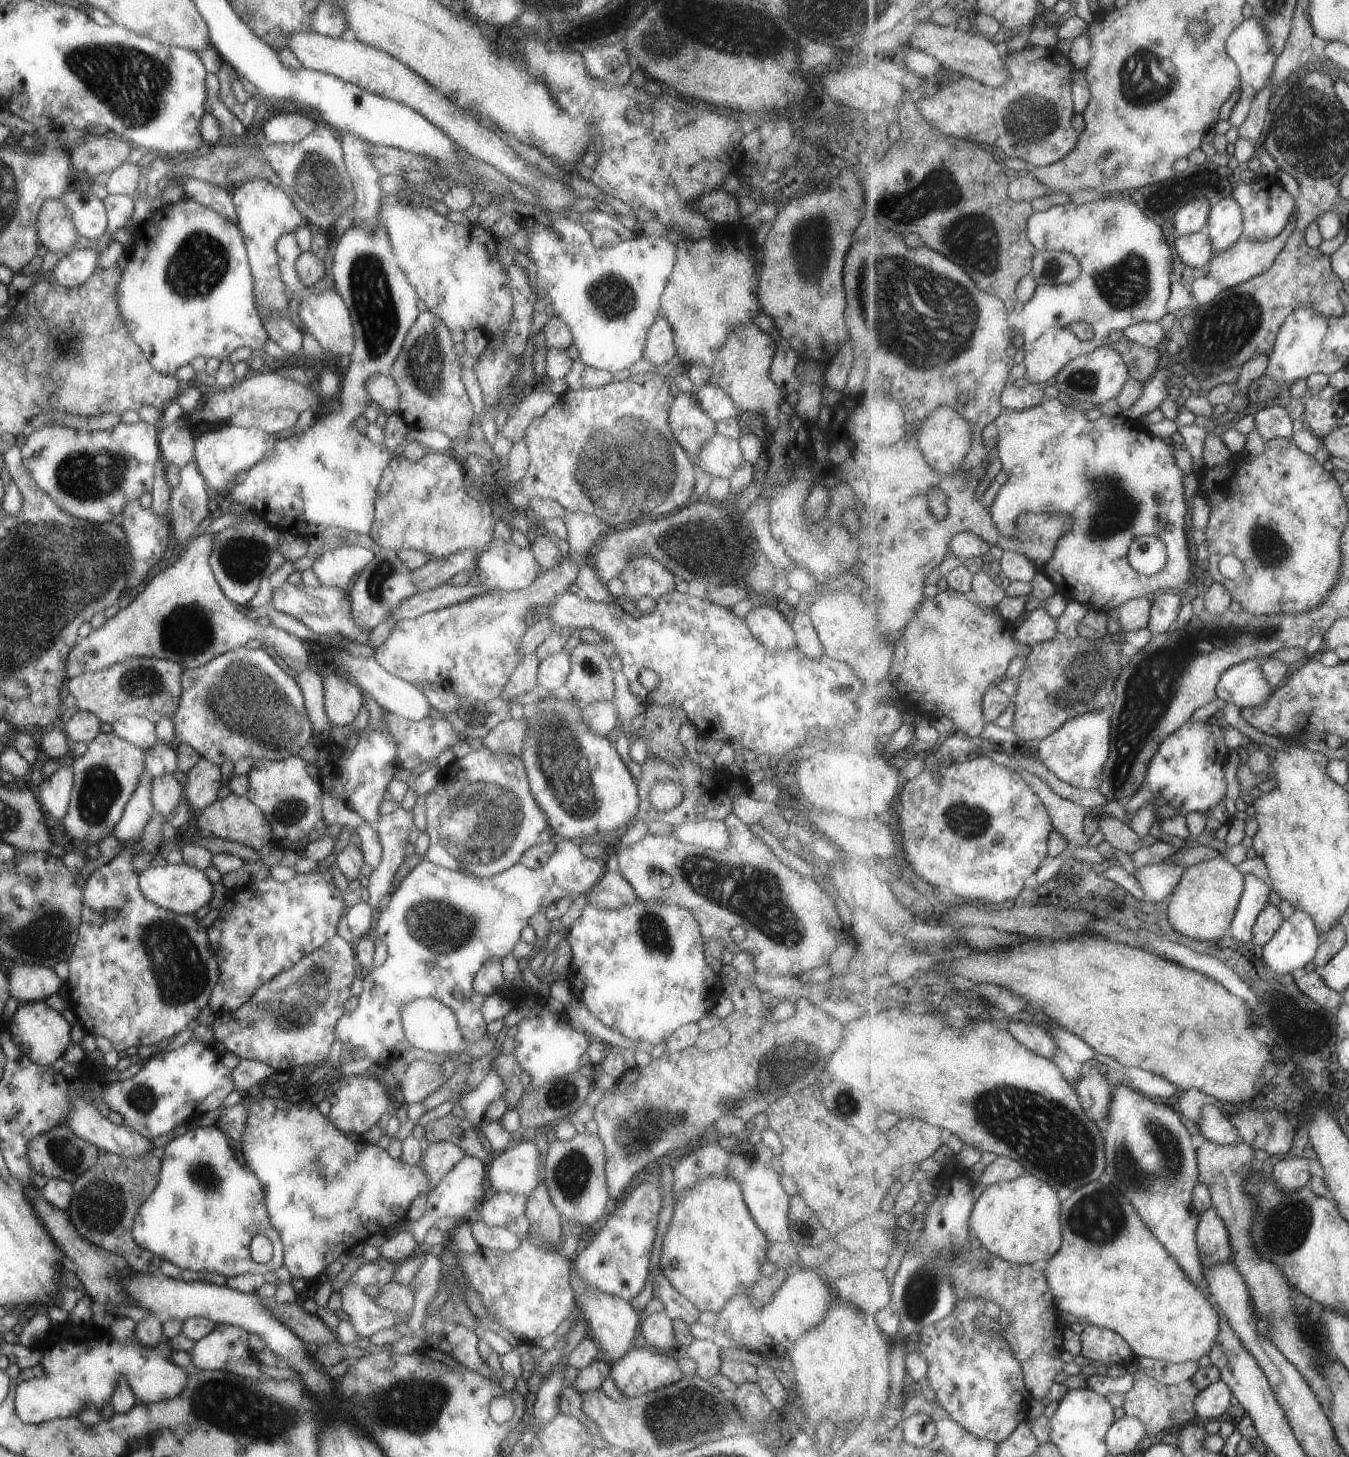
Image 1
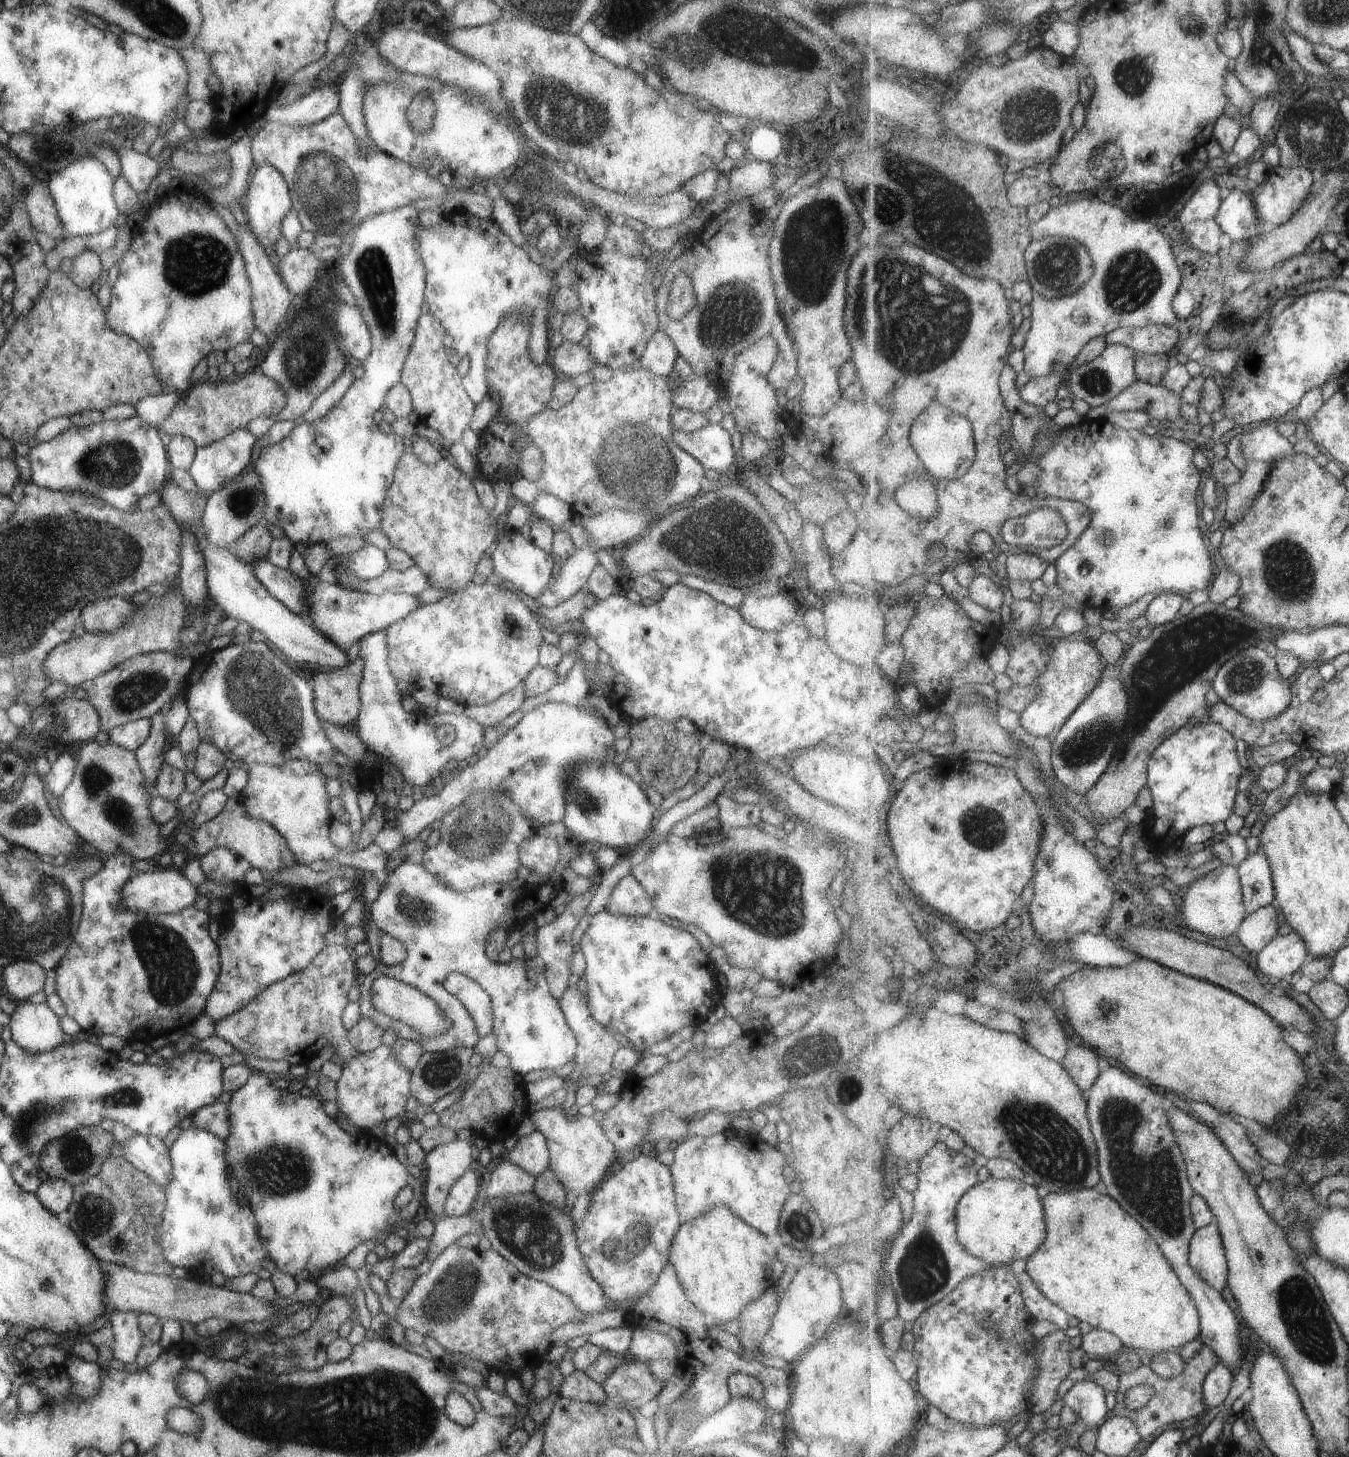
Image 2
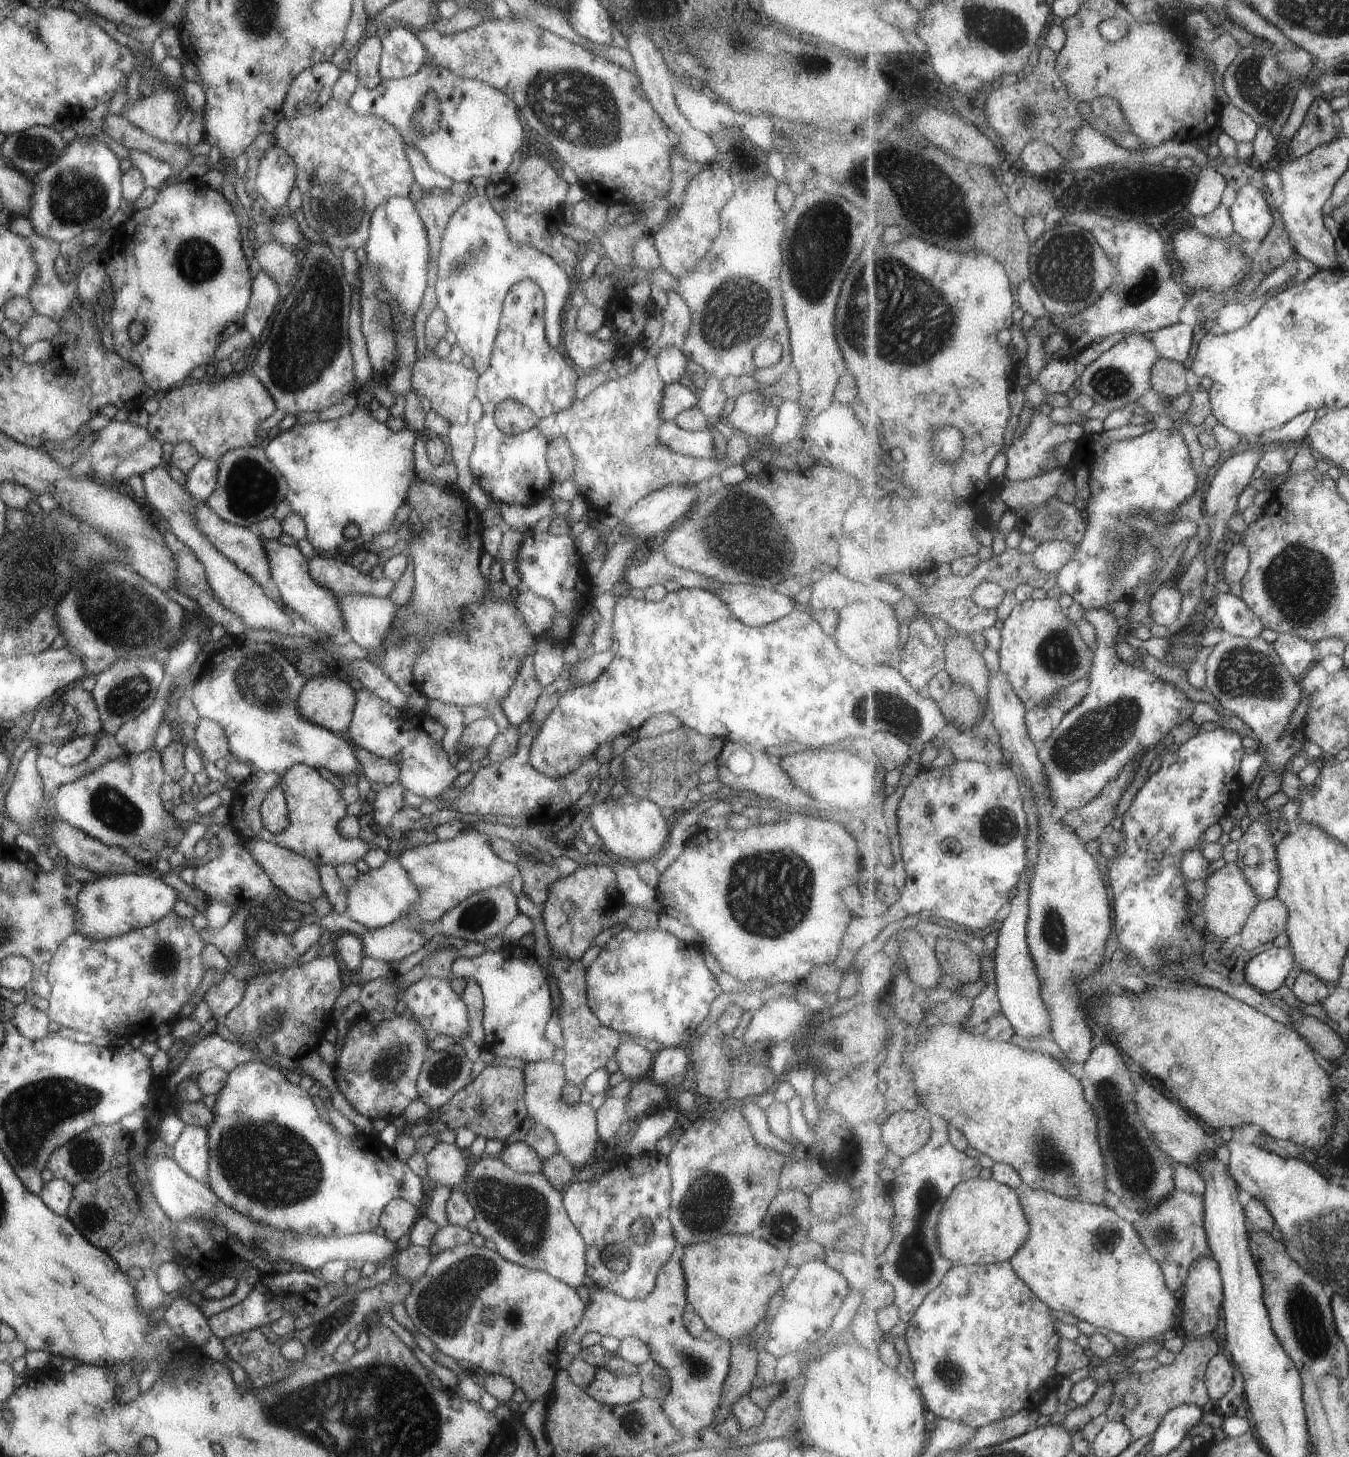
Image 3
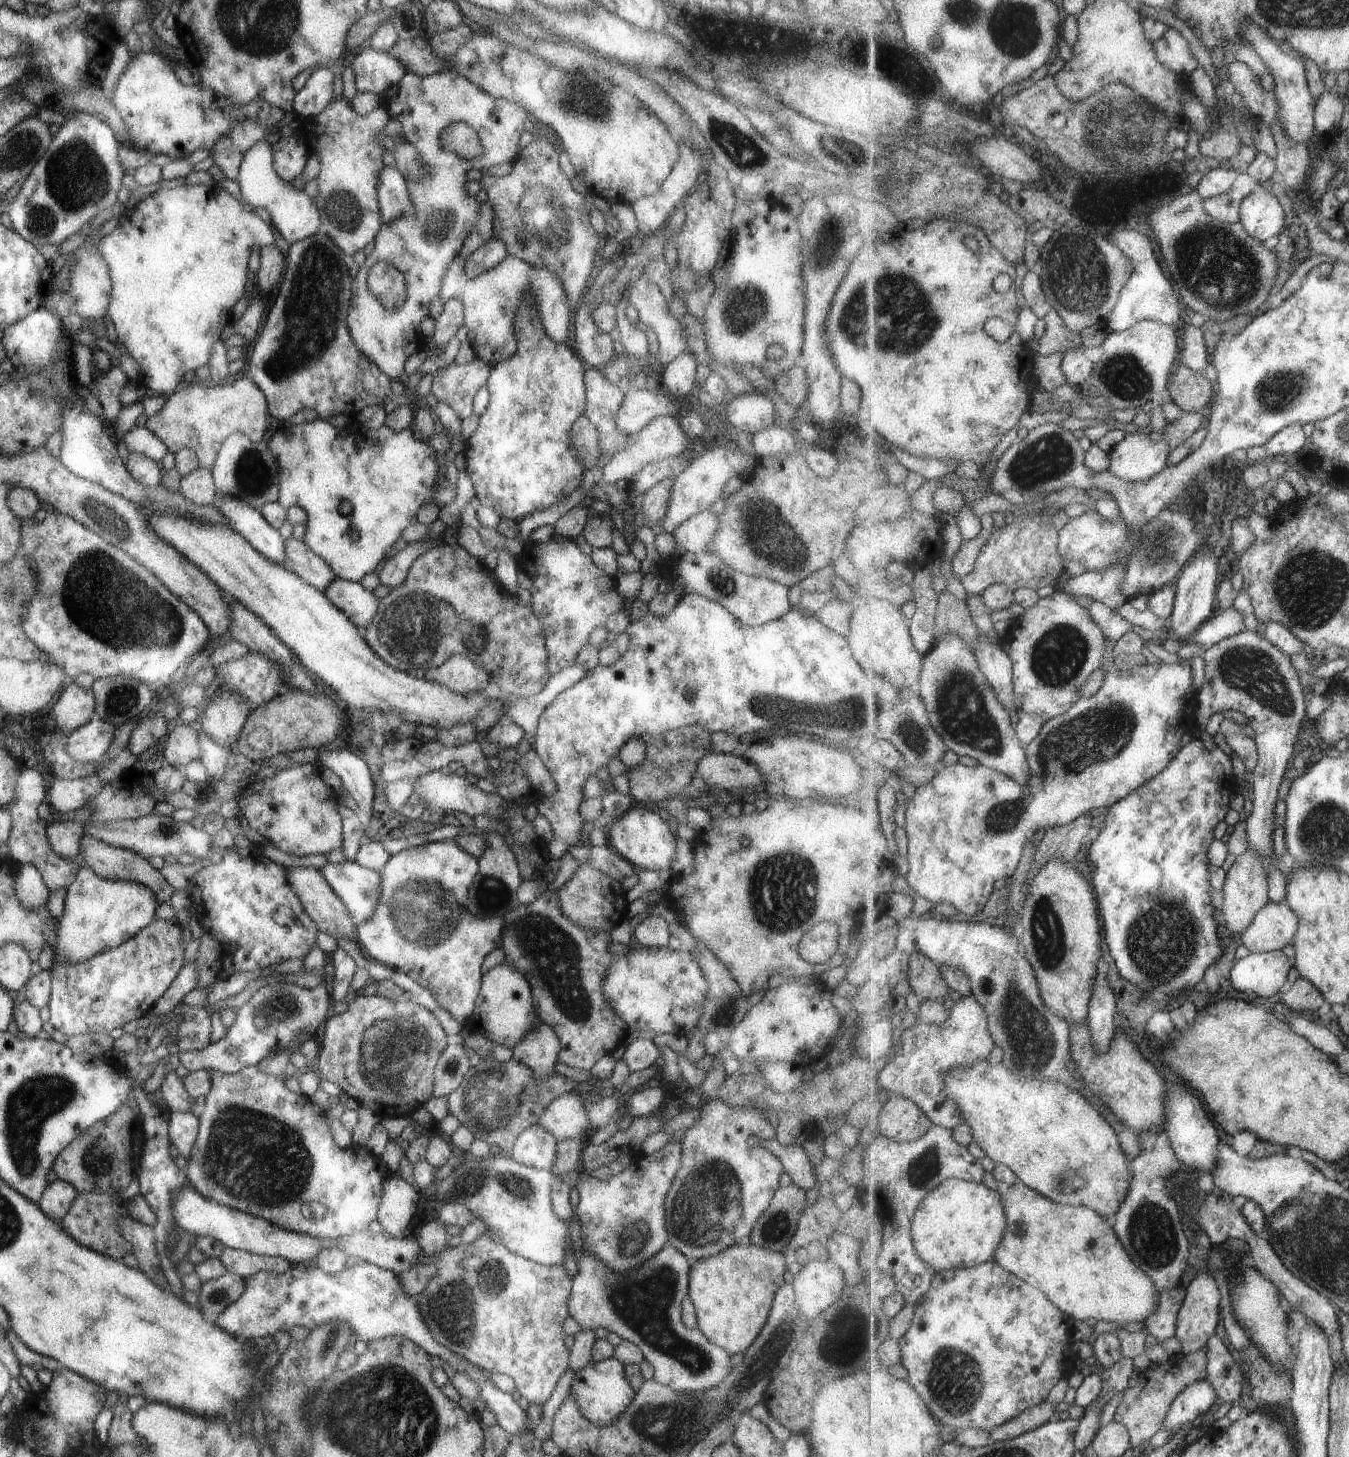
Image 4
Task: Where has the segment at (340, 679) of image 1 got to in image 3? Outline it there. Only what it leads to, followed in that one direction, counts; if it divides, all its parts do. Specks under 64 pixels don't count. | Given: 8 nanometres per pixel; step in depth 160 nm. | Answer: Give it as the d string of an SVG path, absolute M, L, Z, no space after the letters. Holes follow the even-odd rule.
M326 670L305 681L296 698L296 709L311 724L344 736L354 706L352 690L334 677L333 670Z

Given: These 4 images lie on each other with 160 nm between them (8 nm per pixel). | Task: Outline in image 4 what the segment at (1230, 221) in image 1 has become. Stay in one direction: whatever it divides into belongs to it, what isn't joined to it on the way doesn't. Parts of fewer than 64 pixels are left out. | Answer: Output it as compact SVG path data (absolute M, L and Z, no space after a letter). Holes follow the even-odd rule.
M1268 192L1251 193L1245 197L1240 213L1241 222L1248 234L1265 242L1275 236L1279 238L1287 226L1287 216L1281 202L1277 200L1277 196Z

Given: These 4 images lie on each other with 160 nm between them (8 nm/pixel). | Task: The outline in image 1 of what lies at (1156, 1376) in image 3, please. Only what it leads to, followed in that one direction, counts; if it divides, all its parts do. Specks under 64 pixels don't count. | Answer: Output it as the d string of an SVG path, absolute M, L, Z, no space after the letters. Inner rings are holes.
M1214 1365L1206 1368L1199 1368L1193 1378L1189 1378L1187 1382L1179 1385L1161 1385L1155 1378L1151 1378L1149 1374L1145 1374L1143 1370L1139 1370L1134 1374L1134 1385L1126 1393L1126 1400L1123 1408L1126 1415L1139 1418L1147 1431L1151 1435L1159 1434L1163 1430L1177 1431L1179 1428L1199 1421L1198 1411L1196 1410L1195 1402L1199 1394L1222 1380L1221 1370Z

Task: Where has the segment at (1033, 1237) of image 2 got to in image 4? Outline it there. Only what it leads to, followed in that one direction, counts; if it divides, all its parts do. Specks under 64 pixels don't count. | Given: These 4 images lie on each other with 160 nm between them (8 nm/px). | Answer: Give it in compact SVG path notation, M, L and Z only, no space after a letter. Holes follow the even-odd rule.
M949 1177L926 1196L923 1206L919 1206L921 1210L917 1210L917 1214L913 1216L912 1238L915 1250L926 1263L936 1267L937 1271L966 1269L987 1262L993 1256L993 1252L1001 1246L1009 1225L1003 1204L1005 1203L1002 1202L1000 1189L994 1192L982 1183Z

